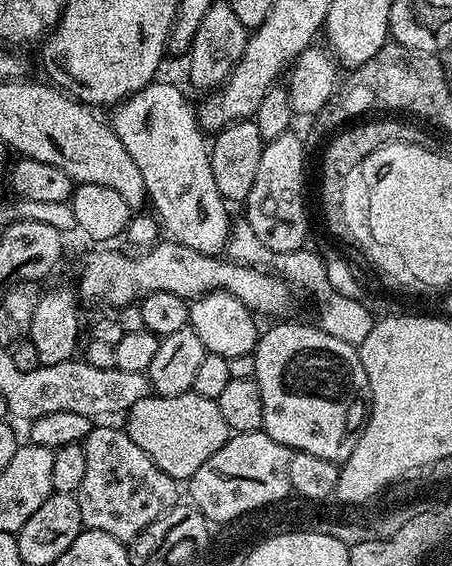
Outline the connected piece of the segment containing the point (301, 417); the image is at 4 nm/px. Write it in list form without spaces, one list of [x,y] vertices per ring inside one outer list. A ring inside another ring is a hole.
[[[277,322],[274,328],[269,328],[260,333],[257,341],[257,351],[253,353],[255,358],[255,379],[259,390],[263,394],[263,430],[271,438],[275,438],[275,442],[279,442],[283,446],[287,446],[293,452],[306,452],[307,454],[315,454],[315,458],[327,458],[335,465],[344,464],[347,458],[351,458],[351,450],[355,450],[355,442],[359,442],[359,438],[363,434],[366,424],[369,422],[369,413],[371,411],[371,397],[369,394],[369,379],[363,370],[363,362],[361,361],[361,353],[354,345],[347,342],[339,342],[339,338],[331,338],[331,334],[327,334],[319,326],[309,324],[281,324],[285,322]]]

